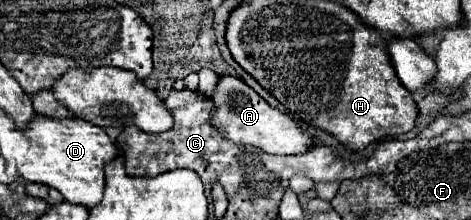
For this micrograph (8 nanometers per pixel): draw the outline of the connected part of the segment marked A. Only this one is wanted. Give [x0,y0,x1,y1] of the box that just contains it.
[211,77,315,155]

